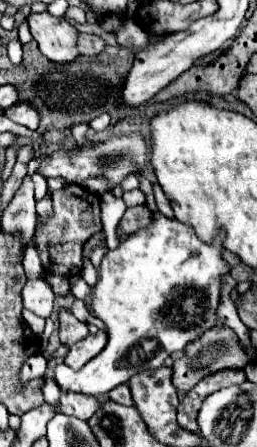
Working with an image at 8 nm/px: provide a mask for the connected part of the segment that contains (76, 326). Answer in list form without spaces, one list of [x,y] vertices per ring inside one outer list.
[[[67,309],[59,311],[59,337],[61,337],[61,343],[73,345],[73,343],[85,339],[87,335],[89,335],[89,331],[87,331],[85,323],[75,319],[71,315],[71,311],[67,311]]]

